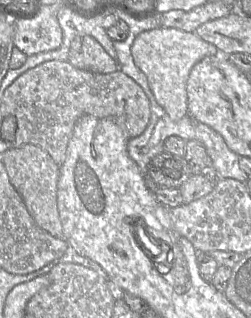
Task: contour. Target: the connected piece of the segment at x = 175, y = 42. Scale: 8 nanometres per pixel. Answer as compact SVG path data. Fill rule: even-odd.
M168 27L143 31L131 46L134 63L147 76L156 101L173 121L179 121L188 114L186 83L192 68L203 58L218 52L215 45L204 41L195 32Z

